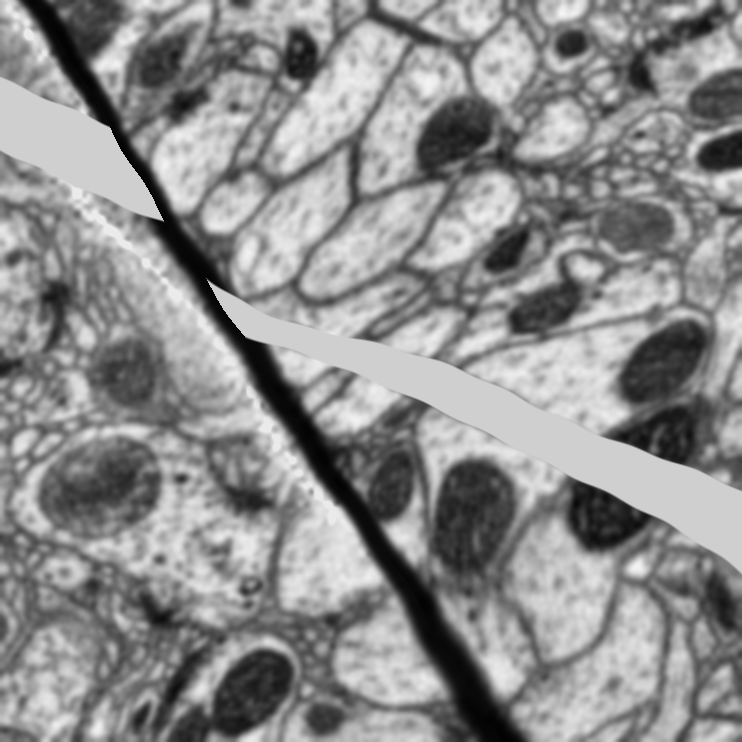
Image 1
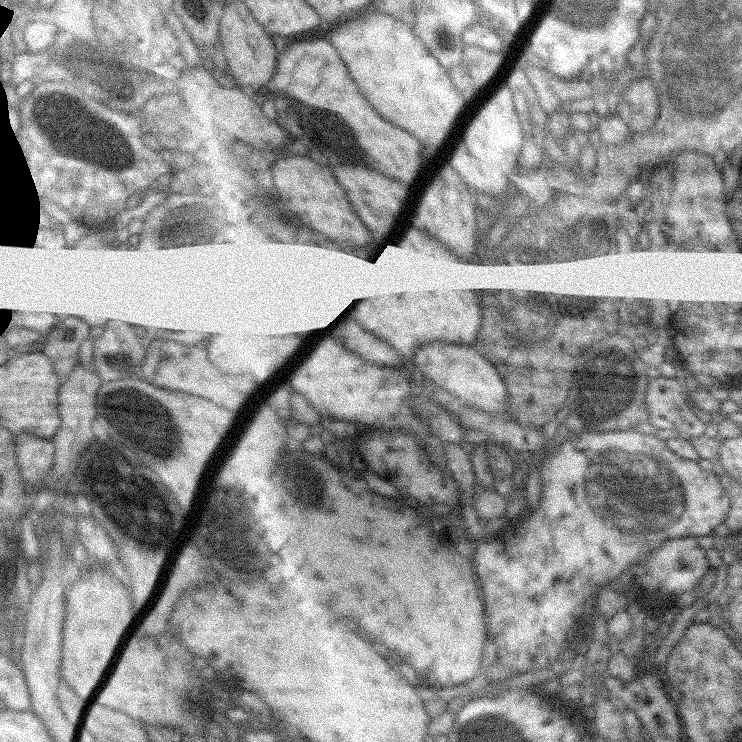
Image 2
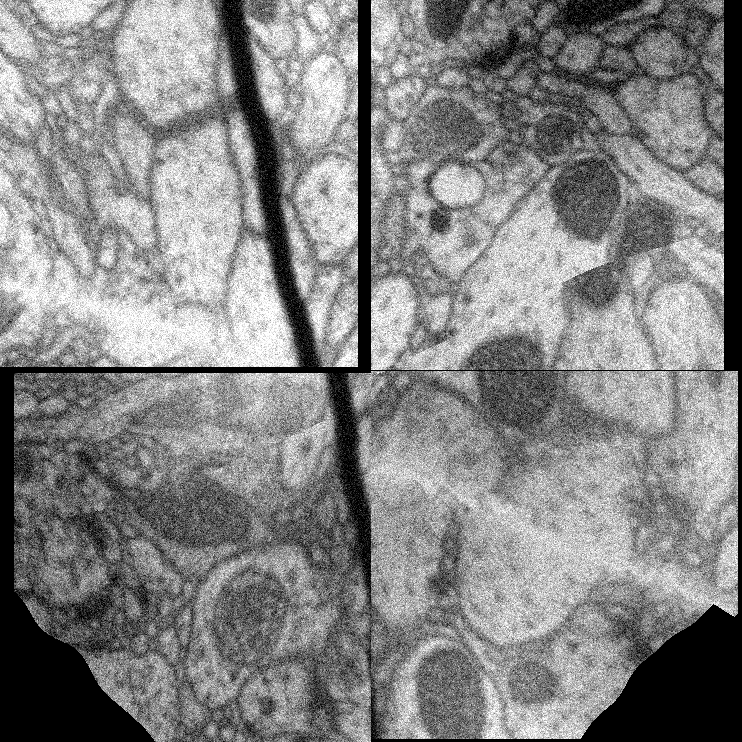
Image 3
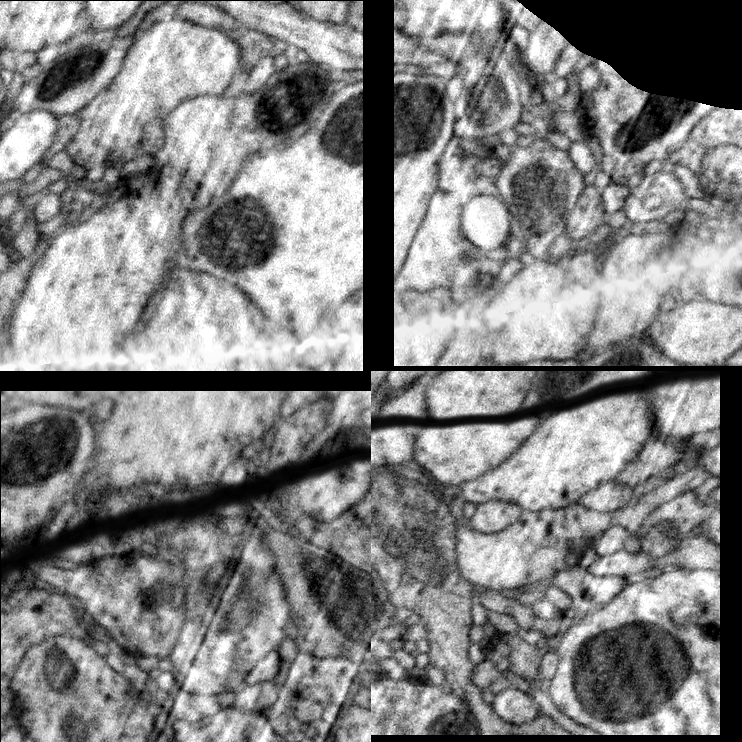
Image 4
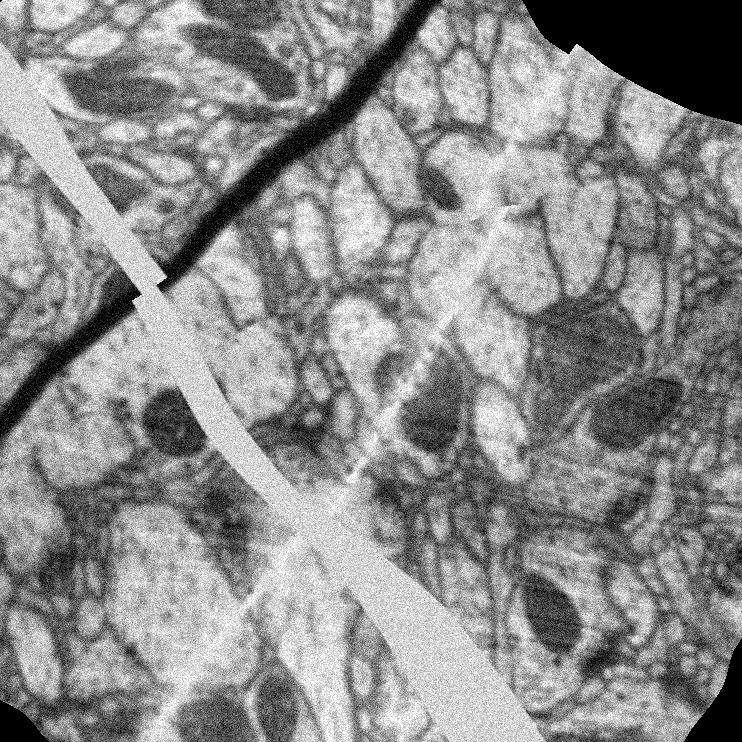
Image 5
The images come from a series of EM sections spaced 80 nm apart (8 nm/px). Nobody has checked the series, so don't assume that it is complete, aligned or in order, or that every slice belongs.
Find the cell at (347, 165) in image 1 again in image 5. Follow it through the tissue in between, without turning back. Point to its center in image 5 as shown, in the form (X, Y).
(524, 275)

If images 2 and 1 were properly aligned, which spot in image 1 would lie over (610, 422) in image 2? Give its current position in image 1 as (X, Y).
(119, 414)

